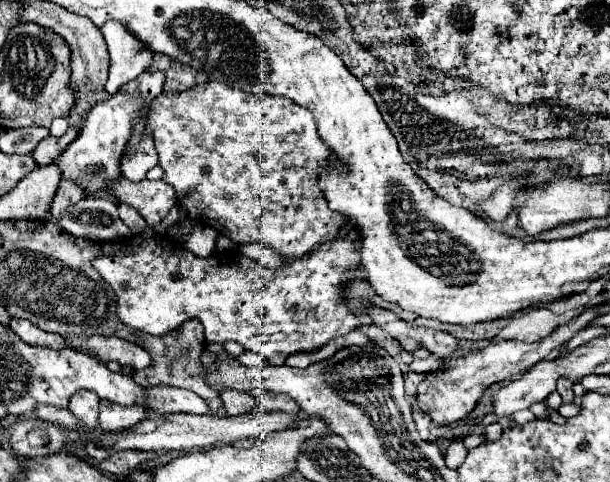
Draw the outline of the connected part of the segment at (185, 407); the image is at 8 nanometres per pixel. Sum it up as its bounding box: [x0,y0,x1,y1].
[148,387,208,413]

